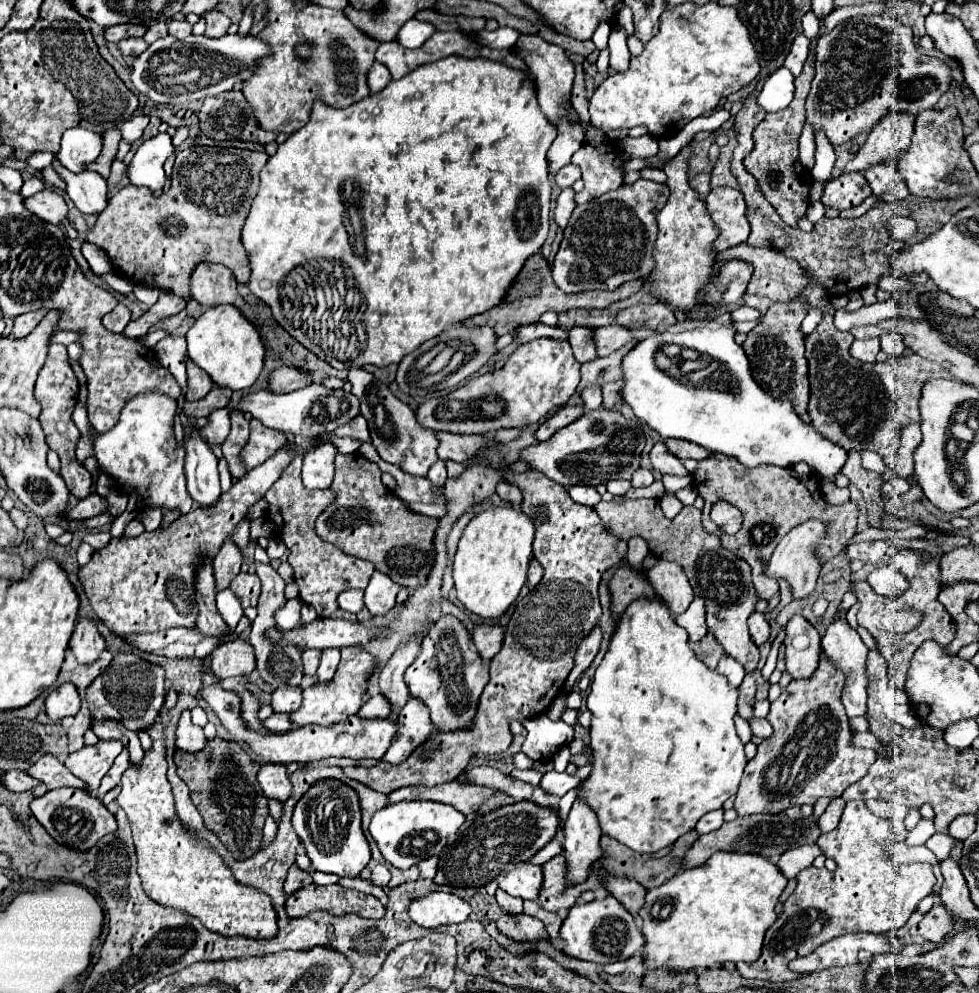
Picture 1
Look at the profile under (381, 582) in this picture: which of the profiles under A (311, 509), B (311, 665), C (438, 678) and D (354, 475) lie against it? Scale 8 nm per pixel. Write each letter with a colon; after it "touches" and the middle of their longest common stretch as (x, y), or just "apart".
A: touches (369, 578)
B: apart
C: apart
D: touches (388, 576)

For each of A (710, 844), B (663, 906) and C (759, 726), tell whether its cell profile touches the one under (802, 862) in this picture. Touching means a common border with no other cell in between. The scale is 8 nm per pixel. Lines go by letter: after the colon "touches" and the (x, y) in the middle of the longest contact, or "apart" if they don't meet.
A: touches (795, 847)
B: touches (782, 872)
C: apart

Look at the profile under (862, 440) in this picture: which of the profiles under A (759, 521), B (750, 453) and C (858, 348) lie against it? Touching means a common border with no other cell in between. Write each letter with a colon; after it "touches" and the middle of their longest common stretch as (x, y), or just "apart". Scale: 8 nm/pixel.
A: apart
B: touches (827, 438)
C: touches (858, 358)

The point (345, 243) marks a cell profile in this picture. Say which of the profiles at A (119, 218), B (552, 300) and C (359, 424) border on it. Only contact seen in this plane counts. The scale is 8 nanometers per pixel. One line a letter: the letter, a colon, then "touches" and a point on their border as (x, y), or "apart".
A: touches (245, 220)
B: touches (505, 291)
C: apart

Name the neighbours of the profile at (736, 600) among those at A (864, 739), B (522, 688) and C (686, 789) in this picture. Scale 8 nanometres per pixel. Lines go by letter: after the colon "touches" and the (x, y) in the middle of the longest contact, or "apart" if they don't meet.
A: apart
B: touches (607, 528)
C: touches (737, 700)

